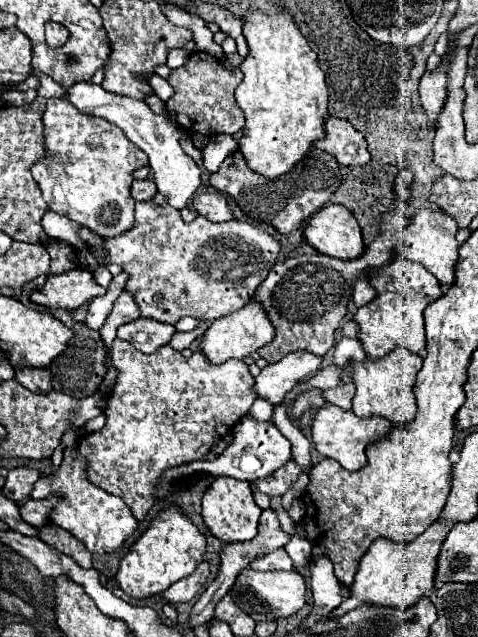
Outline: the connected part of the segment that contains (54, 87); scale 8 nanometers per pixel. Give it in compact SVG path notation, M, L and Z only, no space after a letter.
M33 70L33 76L37 76L41 82L41 86L37 88L39 96L45 96L45 98L63 98L65 96L65 90L57 82L49 80L49 76L41 76L37 70Z

